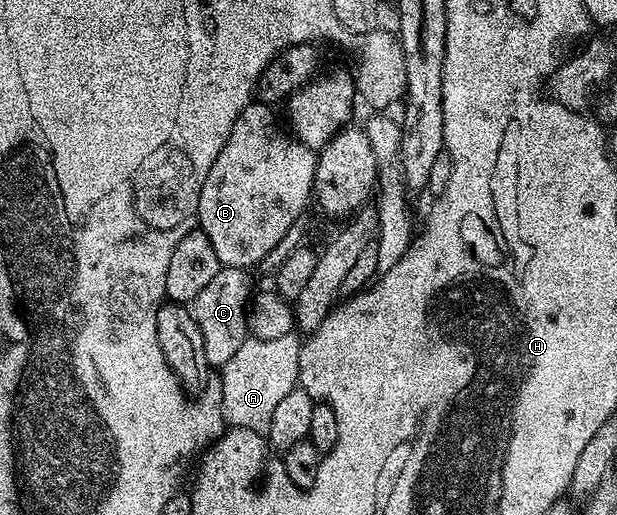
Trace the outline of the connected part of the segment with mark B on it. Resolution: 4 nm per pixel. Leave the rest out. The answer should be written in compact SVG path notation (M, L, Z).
M253 102L246 106L246 110L242 110L242 114L238 114L238 122L234 122L234 130L230 130L230 138L226 138L226 146L222 146L222 154L218 154L218 158L214 158L214 166L210 166L210 174L206 174L206 182L202 182L202 190L198 198L198 221L199 231L206 234L206 238L210 238L210 246L214 246L214 254L218 254L218 262L225 268L243 268L252 270L259 265L262 258L266 258L266 254L270 254L270 250L274 250L274 246L278 246L278 242L282 242L282 238L286 238L286 230L290 230L290 225L294 222L294 218L305 215L308 200L313 199L314 174L316 173L317 153L313 149L307 148L304 143L296 139L295 136L289 134L283 127L282 129L276 125L276 116L271 107L259 102Z

